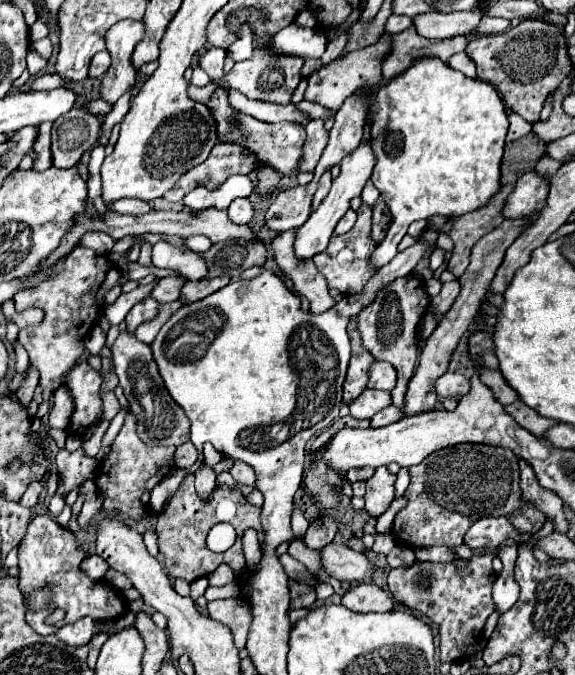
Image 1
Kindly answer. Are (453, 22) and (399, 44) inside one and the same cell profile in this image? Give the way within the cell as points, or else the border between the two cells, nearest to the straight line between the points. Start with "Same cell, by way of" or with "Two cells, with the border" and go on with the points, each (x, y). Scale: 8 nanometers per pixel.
Two cells, with the border (411, 26), (414, 26), (415, 32), (418, 33), (420, 37), (427, 38), (427, 40), (449, 39), (458, 35), (467, 36), (469, 38)

